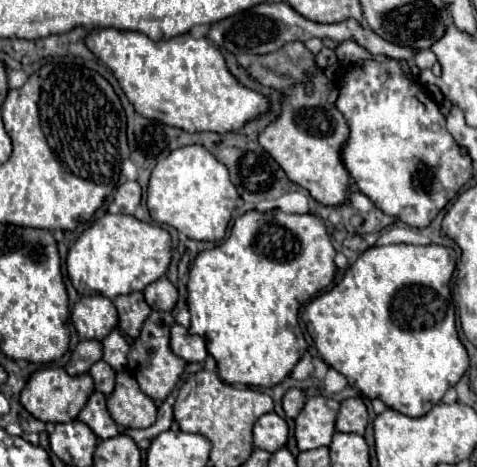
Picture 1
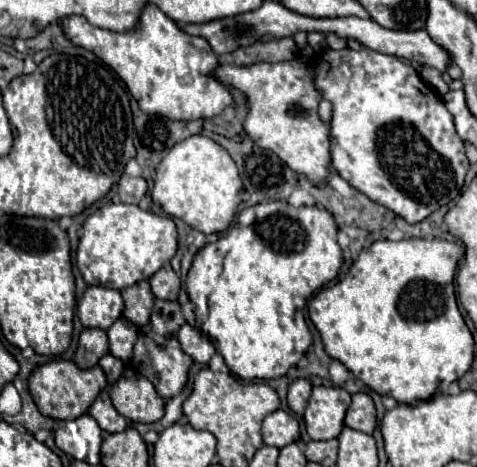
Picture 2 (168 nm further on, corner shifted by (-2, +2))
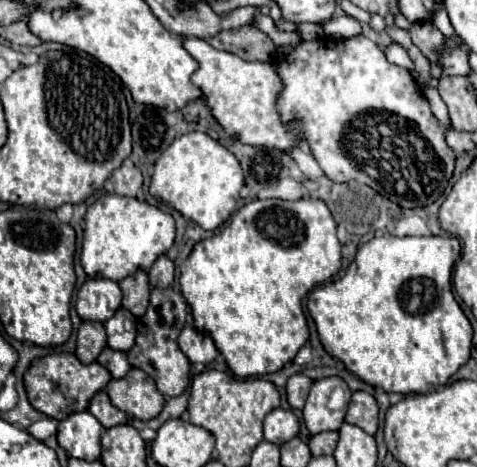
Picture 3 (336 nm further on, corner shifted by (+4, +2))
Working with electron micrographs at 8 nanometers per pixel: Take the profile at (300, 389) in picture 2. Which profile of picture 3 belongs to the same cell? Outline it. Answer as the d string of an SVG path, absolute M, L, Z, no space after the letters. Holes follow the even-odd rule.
M294 374L290 380L288 380L288 386L286 386L286 394L288 394L288 402L292 408L304 408L304 402L308 398L308 392L310 392L310 386L312 386L312 380L304 374Z

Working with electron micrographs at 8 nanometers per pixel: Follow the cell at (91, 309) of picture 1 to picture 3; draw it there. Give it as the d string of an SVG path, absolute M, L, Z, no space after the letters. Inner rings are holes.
M88 278L78 290L76 312L82 320L106 322L120 308L122 290L108 278Z

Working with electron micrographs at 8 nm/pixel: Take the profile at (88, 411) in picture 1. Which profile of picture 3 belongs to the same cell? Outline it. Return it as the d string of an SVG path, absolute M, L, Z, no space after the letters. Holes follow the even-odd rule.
M102 390L98 392L92 402L90 402L90 408L88 408L96 418L98 422L104 426L104 428L112 428L112 426L118 426L118 424L126 424L128 422L128 414L122 412L120 408L116 408L108 394Z

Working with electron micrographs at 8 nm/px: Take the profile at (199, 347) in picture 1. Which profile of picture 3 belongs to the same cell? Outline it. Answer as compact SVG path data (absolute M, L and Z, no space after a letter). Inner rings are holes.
M186 326L182 330L178 344L180 344L180 350L188 356L188 360L192 364L206 364L208 366L218 356L214 340L208 334L196 330L194 326Z

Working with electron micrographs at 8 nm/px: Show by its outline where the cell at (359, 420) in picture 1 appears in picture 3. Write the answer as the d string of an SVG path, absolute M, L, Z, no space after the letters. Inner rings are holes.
M354 392L348 412L346 412L346 422L360 426L368 434L376 434L378 430L378 404L376 398L368 392Z

